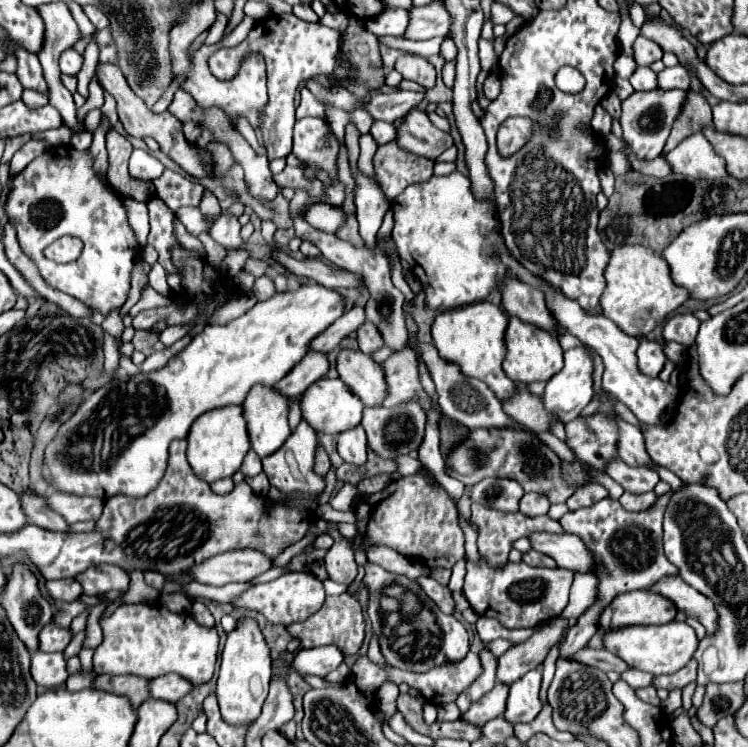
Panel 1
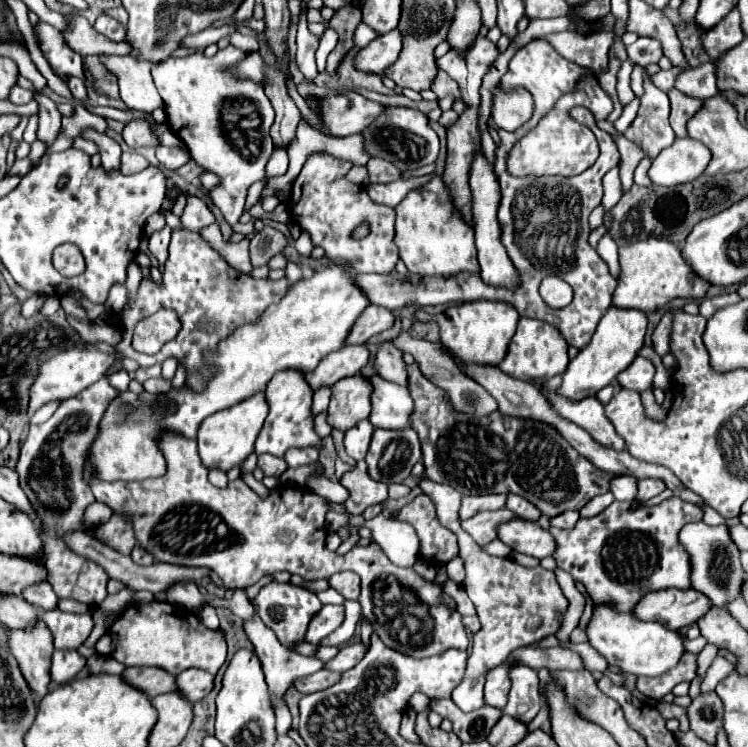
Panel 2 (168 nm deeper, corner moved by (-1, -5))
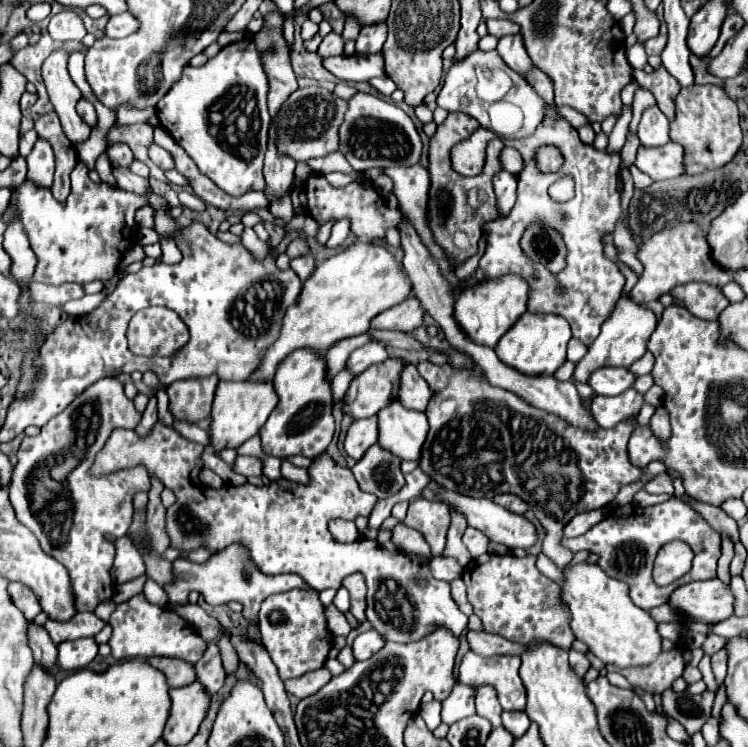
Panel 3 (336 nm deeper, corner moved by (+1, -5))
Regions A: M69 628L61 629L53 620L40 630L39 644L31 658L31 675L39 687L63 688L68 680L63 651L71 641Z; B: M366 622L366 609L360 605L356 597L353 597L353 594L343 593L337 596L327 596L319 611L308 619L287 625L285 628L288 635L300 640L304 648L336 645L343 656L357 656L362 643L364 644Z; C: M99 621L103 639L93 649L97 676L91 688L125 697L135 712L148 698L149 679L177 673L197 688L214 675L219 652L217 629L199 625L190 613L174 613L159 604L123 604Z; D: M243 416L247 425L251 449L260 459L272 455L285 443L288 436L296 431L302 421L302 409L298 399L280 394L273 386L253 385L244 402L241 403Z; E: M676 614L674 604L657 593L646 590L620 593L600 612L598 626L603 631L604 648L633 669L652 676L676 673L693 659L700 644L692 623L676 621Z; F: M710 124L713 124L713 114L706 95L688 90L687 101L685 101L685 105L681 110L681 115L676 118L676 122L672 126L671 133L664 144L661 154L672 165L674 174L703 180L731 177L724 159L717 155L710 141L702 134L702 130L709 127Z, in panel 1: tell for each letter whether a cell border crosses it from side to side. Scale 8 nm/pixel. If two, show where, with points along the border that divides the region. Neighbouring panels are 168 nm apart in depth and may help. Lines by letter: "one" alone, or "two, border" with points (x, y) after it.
A: two, border (36, 650), (49, 652), (62, 652)
B: one
C: two, border (97, 675), (128, 673), (148, 679)
D: two, border (289, 398), (287, 425), (292, 431)
E: two, border (674, 619), (662, 624), (628, 625), (603, 633)
F: two, border (701, 132), (690, 134), (664, 156)

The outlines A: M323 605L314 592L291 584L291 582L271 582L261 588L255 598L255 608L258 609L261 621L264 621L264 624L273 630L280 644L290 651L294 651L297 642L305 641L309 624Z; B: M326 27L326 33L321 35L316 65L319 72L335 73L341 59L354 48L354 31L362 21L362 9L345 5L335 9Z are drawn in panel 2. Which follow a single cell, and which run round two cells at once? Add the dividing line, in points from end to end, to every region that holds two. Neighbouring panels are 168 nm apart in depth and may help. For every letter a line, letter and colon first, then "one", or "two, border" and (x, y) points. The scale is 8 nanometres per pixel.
A: one
B: two, border (327, 26), (336, 32), (337, 41), (326, 58), (326, 70)

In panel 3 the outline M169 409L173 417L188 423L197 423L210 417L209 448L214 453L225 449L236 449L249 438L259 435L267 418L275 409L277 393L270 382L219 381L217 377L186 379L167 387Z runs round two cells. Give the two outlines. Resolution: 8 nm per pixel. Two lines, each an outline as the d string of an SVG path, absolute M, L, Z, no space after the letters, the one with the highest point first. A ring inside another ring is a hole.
M217 377L186 379L167 387L169 409L173 417L188 423L197 423L210 417L214 394L218 386Z
M219 381L210 413L209 448L214 453L225 449L236 449L249 438L259 435L267 418L275 409L278 396L270 382Z

